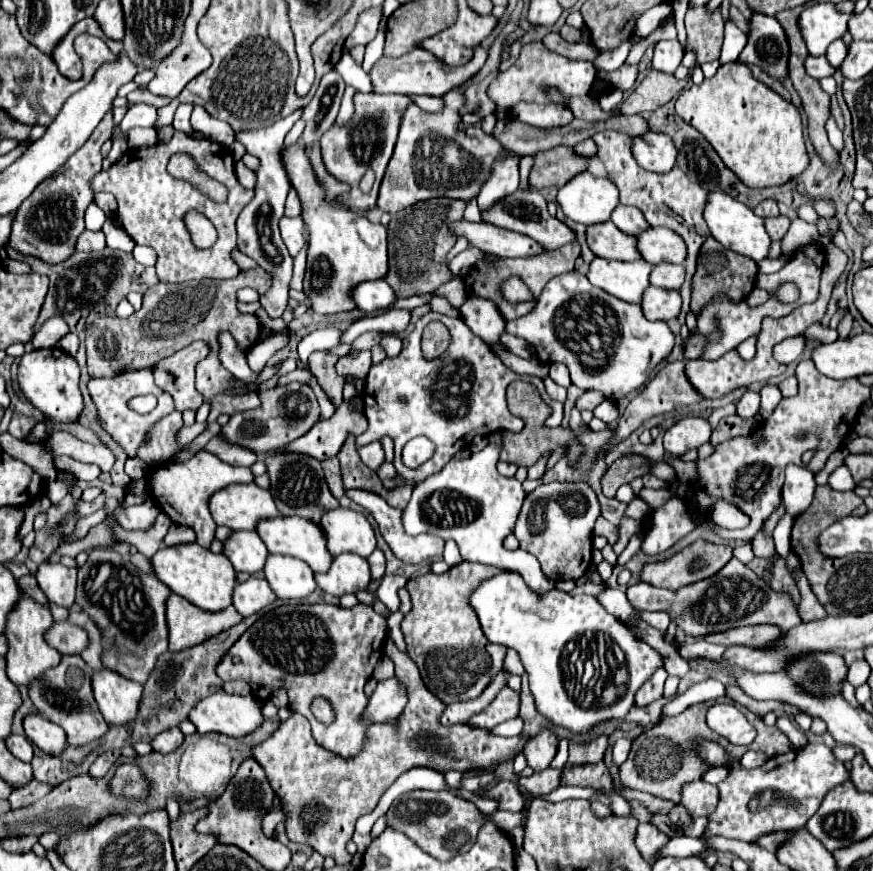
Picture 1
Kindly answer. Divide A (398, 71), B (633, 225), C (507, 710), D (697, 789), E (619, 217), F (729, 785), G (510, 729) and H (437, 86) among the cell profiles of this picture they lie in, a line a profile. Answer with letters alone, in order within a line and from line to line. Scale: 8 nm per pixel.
A H
B E
C
D
F
G

